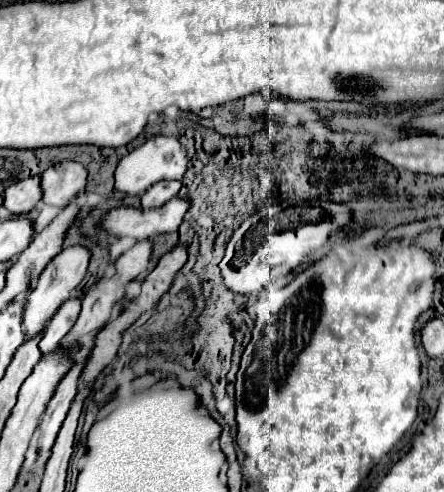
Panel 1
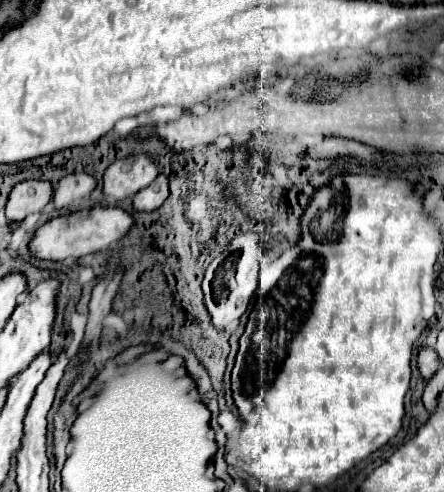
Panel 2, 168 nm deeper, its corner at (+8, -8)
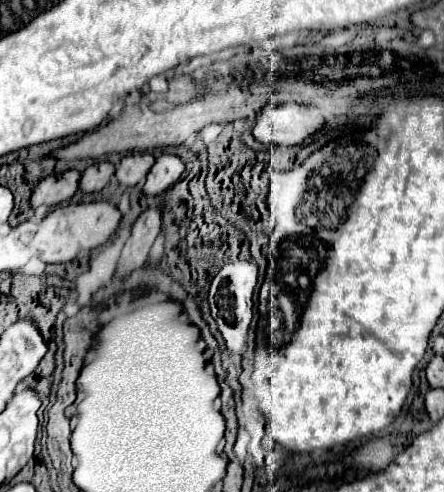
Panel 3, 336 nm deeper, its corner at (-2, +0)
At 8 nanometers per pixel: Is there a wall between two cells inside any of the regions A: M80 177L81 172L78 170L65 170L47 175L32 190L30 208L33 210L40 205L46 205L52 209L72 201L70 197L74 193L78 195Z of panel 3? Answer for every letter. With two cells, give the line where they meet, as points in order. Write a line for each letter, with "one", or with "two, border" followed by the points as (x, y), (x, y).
A: one

